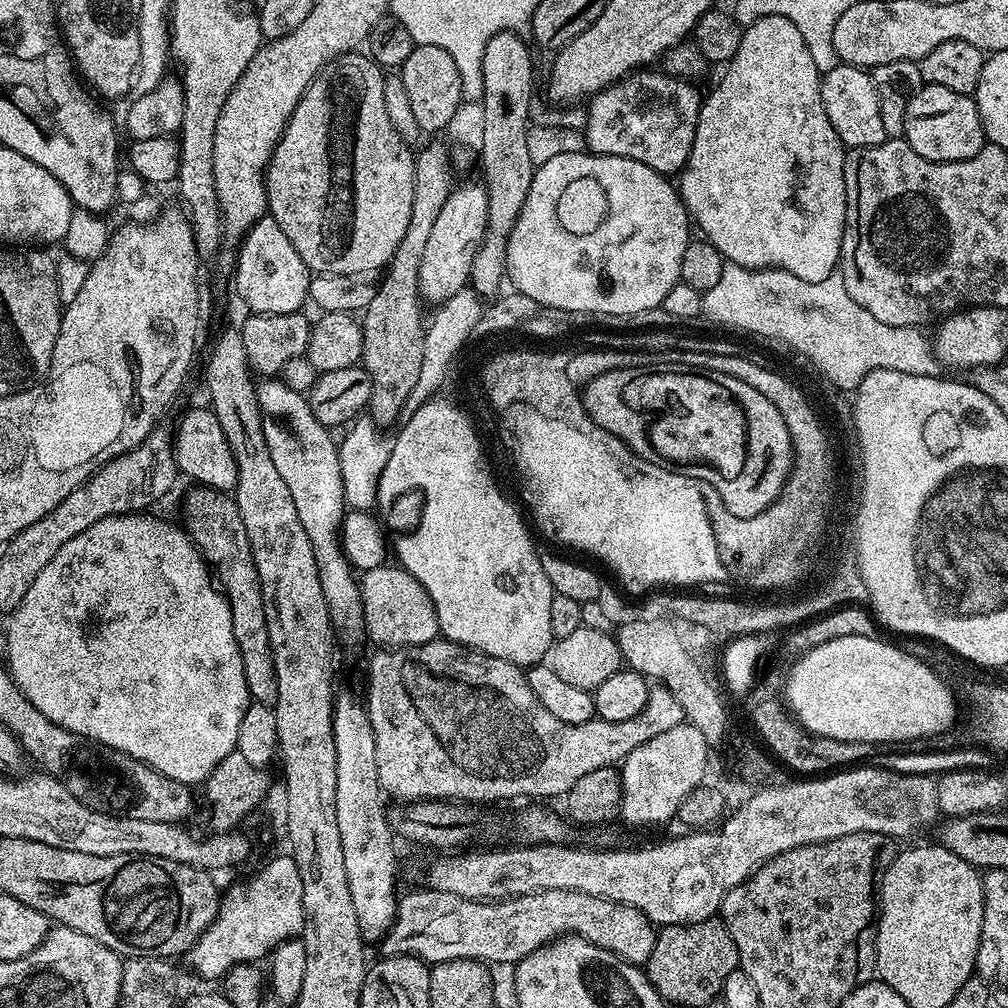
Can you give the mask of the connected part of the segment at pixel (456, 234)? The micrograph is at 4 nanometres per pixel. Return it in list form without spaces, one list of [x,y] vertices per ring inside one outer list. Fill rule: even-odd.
[[[483,183],[453,187],[452,192],[438,210],[438,222],[430,230],[426,250],[422,250],[420,263],[420,294],[432,306],[439,306],[462,290],[472,275],[472,263],[488,227],[488,191]]]

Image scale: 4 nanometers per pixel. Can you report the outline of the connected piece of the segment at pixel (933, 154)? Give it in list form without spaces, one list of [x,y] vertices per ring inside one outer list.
[[[933,84],[917,88],[908,100],[903,139],[922,158],[933,160],[935,164],[974,158],[974,154],[978,154],[978,150],[982,150],[986,143],[975,99],[954,90],[946,90],[946,86]]]

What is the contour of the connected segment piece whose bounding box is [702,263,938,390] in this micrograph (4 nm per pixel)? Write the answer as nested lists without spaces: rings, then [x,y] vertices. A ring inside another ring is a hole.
[[[725,263],[722,270],[722,278],[718,278],[715,286],[710,286],[708,292],[703,293],[704,310],[702,313],[703,319],[713,320],[716,324],[722,324],[728,330],[739,330],[744,334],[755,334],[757,337],[768,336],[770,339],[780,344],[789,344],[792,347],[793,353],[800,353],[810,363],[813,369],[829,385],[835,385],[840,390],[854,390],[860,384],[861,378],[868,372],[873,372],[881,368],[882,370],[902,370],[906,374],[918,374],[919,376],[931,376],[937,371],[938,361],[932,351],[932,345],[929,337],[923,336],[923,331],[920,328],[899,328],[898,326],[886,326],[886,322],[878,322],[878,318],[874,318],[874,314],[870,314],[870,310],[866,310],[862,306],[858,306],[858,302],[854,302],[854,298],[850,298],[850,294],[844,285],[844,279],[839,274],[833,274],[830,278],[826,278],[822,282],[802,282],[802,278],[794,278],[794,274],[790,274],[781,268],[743,268],[737,264]]]

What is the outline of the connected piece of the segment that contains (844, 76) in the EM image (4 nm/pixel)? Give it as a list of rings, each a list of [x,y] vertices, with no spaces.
[[[841,63],[835,67],[829,67],[820,81],[822,106],[826,106],[826,118],[830,118],[834,134],[838,134],[848,150],[878,146],[886,137],[882,126],[882,110],[878,110],[878,90],[874,90],[871,71]]]

